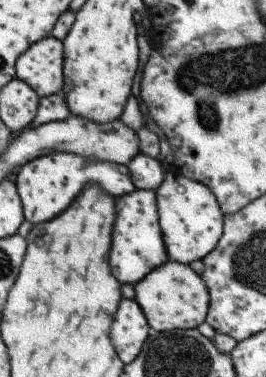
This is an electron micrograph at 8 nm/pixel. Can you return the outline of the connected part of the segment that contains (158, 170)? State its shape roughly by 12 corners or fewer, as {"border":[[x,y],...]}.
{"border":[[138,153],[127,169],[136,189],[155,191],[167,170]]}

